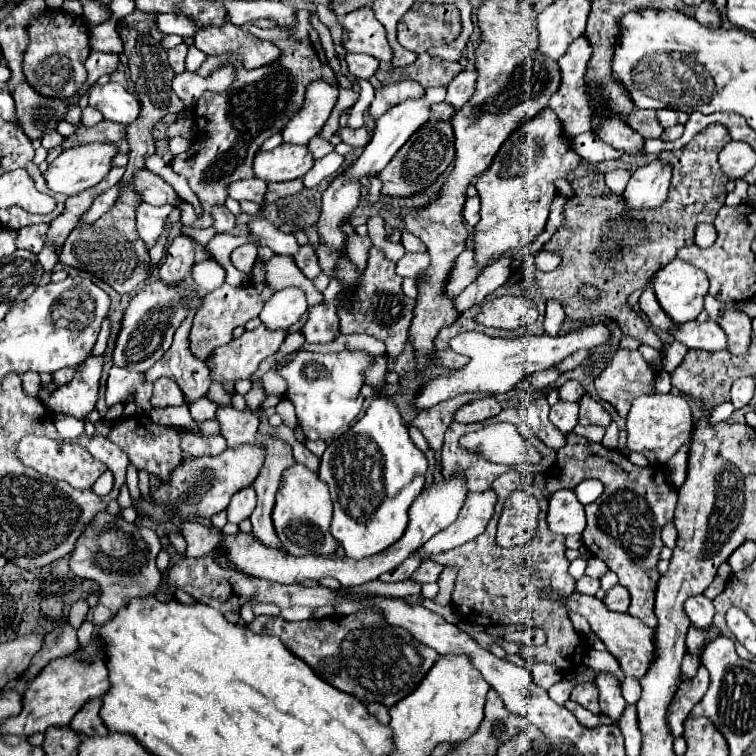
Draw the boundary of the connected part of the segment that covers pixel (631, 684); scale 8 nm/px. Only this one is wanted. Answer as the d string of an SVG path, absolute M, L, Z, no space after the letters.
M626 677L622 683L621 691L628 704L635 704L641 696L641 685L635 678Z

